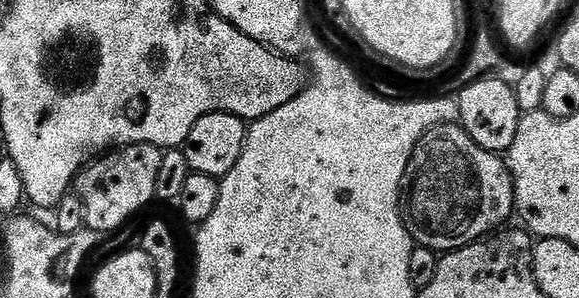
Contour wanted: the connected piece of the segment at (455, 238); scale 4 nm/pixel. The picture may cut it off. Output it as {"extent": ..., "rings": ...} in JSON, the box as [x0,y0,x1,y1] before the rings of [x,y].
{"extent":[401,125,515,252],"rings":[[[460,125],[435,126],[428,130],[419,140],[407,164],[405,181],[401,187],[401,220],[405,224],[406,235],[416,245],[438,252],[458,250],[492,235],[515,214],[513,178],[509,175],[509,169],[504,157],[479,148],[479,144],[475,144],[475,140],[471,140],[471,136],[467,136]]]}

